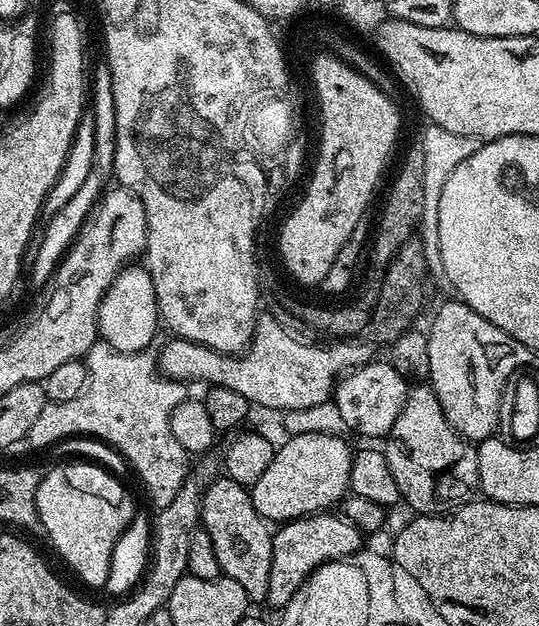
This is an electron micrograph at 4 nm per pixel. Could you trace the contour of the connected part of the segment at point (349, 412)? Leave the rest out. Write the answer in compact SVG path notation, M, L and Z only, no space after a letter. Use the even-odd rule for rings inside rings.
M373 359L352 370L334 390L334 400L344 420L344 429L353 429L364 437L387 438L390 427L394 427L398 415L402 415L409 388L409 382L384 359Z

